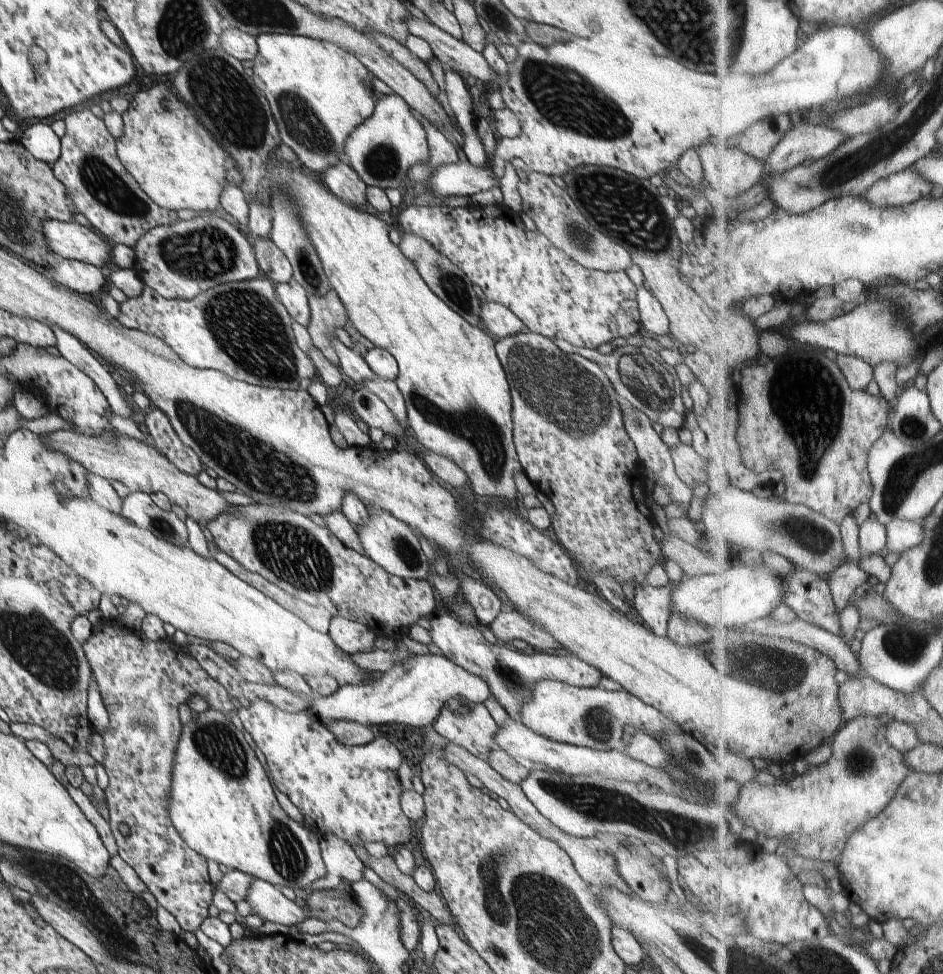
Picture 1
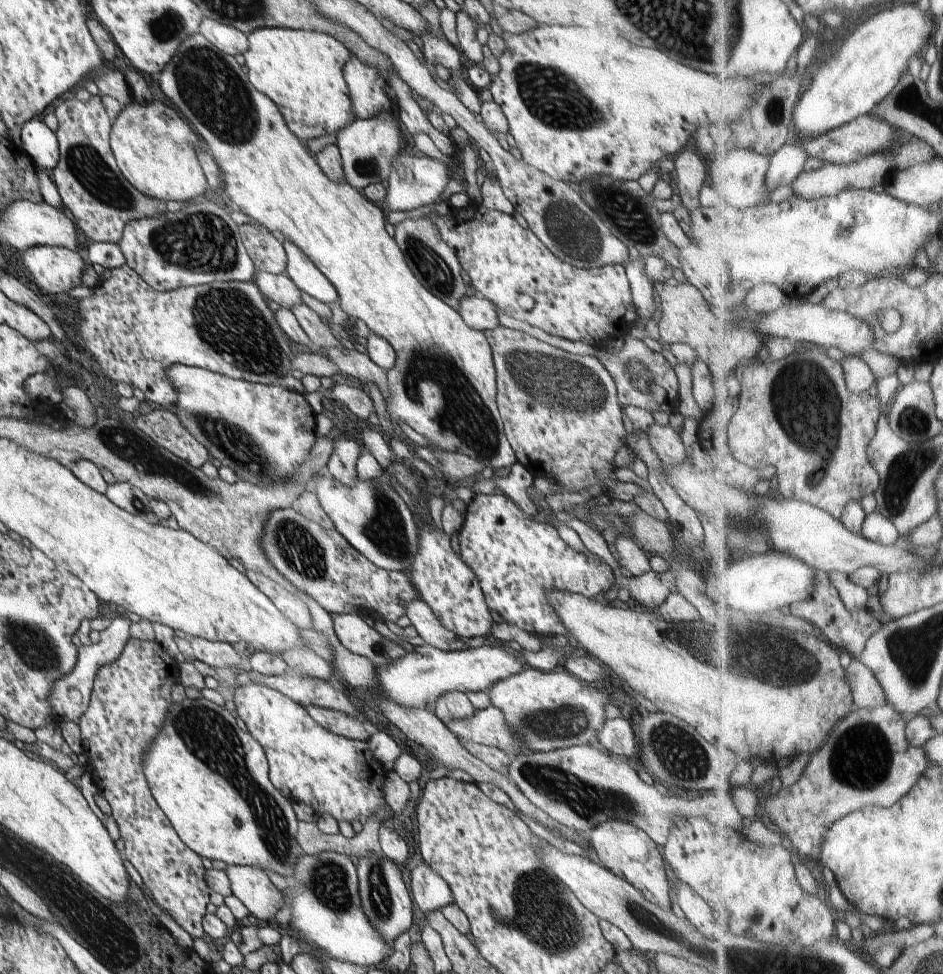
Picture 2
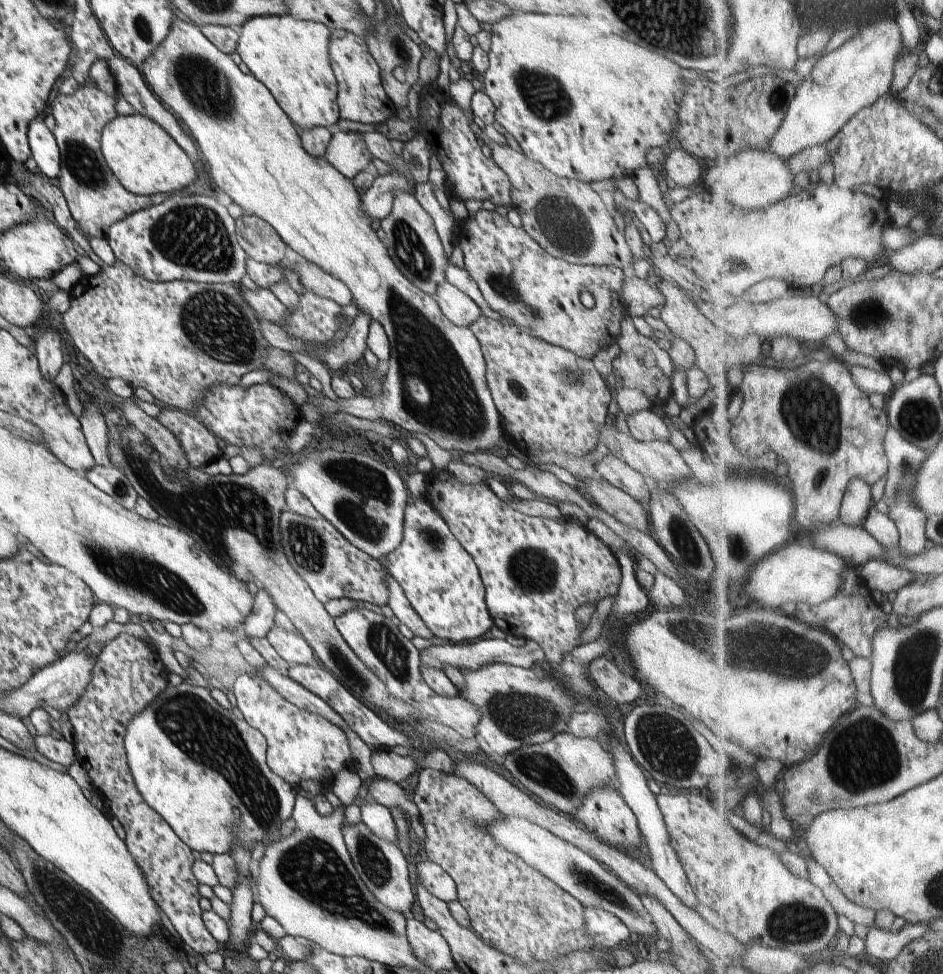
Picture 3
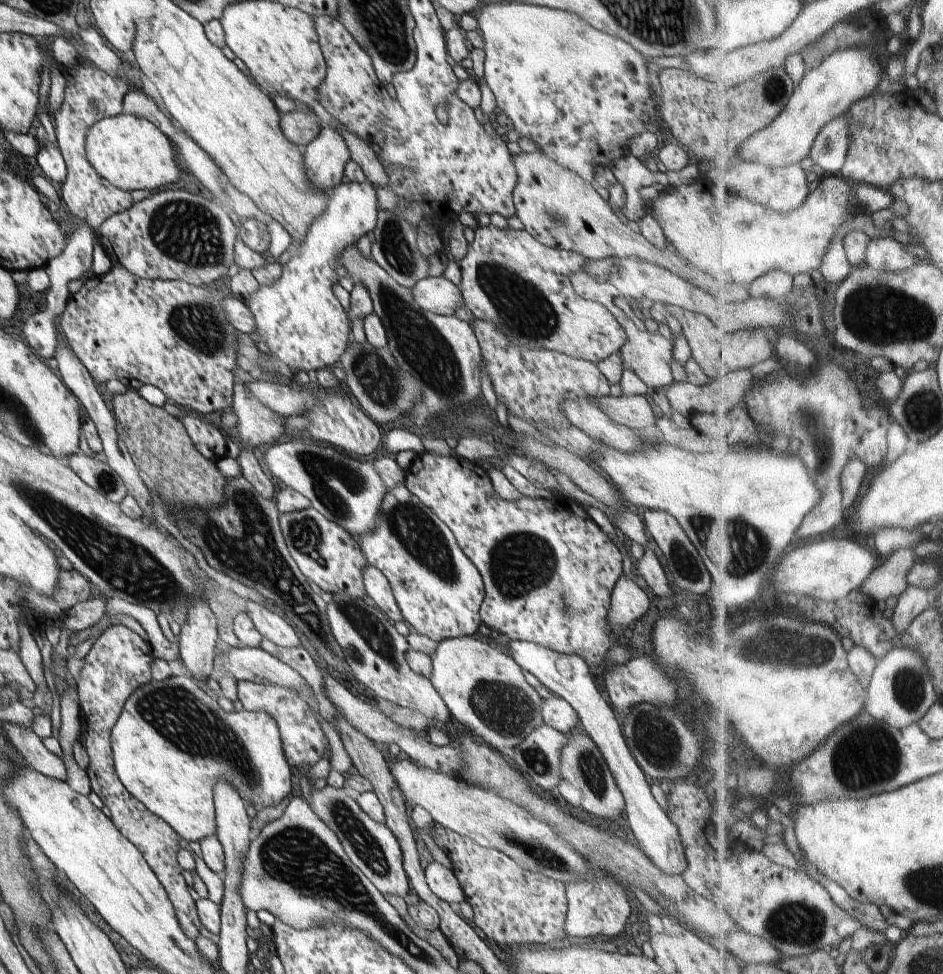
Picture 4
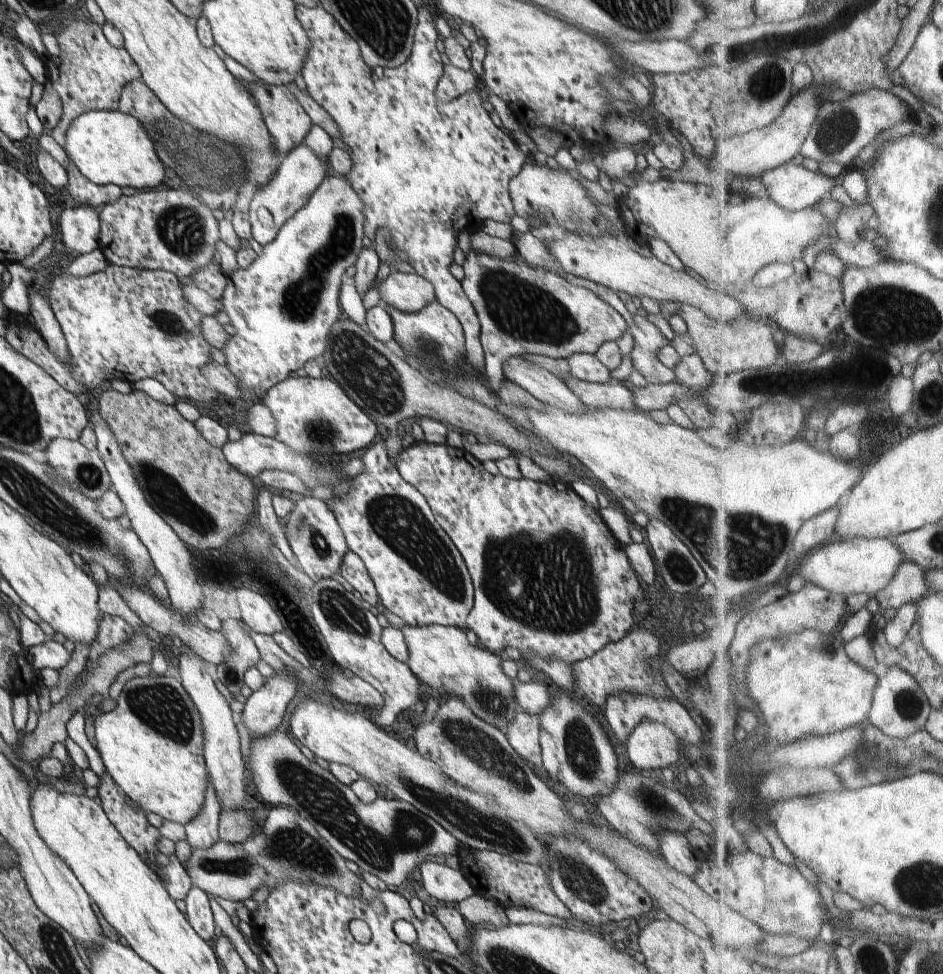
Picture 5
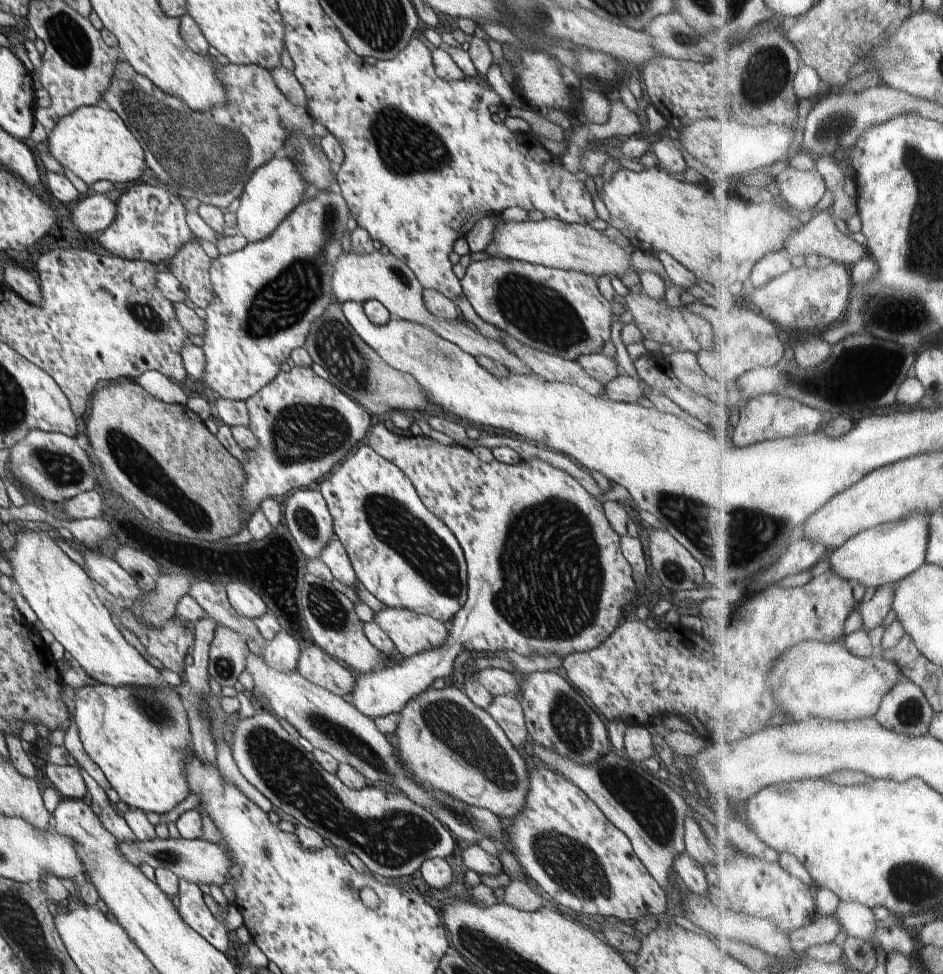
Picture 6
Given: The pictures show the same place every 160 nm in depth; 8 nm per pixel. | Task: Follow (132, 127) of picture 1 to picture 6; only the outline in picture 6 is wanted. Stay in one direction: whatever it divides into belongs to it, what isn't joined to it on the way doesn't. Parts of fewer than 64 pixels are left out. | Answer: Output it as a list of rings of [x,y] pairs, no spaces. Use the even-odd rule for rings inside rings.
[[[104,104],[83,106],[69,115],[60,117],[56,126],[48,133],[44,147],[87,186],[100,180],[122,184],[134,182],[149,167],[145,159],[146,150],[142,148],[122,118]]]

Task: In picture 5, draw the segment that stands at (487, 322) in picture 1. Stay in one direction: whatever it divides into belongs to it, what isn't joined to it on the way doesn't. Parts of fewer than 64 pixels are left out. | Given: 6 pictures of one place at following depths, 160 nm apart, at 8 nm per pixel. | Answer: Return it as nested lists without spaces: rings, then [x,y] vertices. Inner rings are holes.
[[[391,272],[388,279],[380,284],[379,293],[382,305],[407,313],[417,313],[436,300],[434,285],[418,273]]]

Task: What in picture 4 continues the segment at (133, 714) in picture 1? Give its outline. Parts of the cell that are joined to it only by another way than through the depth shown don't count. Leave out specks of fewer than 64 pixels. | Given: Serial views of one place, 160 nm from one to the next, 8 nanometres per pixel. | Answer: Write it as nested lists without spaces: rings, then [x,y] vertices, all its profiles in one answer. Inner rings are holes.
[[[113,624],[101,632],[90,652],[85,656],[85,665],[79,671],[76,681],[81,708],[79,742],[89,756],[89,766],[85,771],[89,776],[91,790],[101,798],[112,813],[112,822],[120,834],[123,834],[142,853],[167,892],[184,934],[196,942],[202,923],[197,913],[196,903],[182,875],[183,868],[177,861],[177,854],[181,849],[181,837],[167,822],[151,813],[142,802],[128,792],[116,772],[111,747],[112,727],[117,723],[127,698],[130,698],[138,687],[152,681],[151,664],[154,659],[151,644],[125,625]]]

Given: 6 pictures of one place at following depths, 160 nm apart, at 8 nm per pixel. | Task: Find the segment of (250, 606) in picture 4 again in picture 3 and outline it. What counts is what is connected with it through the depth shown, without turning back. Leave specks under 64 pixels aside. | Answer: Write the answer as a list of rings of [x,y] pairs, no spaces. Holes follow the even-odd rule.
[[[275,626],[266,638],[281,658],[290,665],[316,665],[318,663],[312,647],[304,637],[298,634],[289,633]]]

